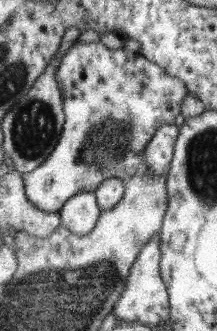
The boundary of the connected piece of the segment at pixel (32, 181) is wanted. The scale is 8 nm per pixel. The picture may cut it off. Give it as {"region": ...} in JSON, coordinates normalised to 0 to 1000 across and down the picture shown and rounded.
{"region":[[[470,127],[419,130],[336,130],[332,142],[304,154],[304,166],[276,178],[267,208],[258,208],[258,245],[290,305],[290,332],[300,341],[300,369],[290,396],[249,444],[249,453],[217,471],[217,480],[180,502],[180,508],[106,526],[111,562],[124,565],[124,601],[143,607],[171,628],[194,637],[267,640],[290,631],[309,610],[355,586],[392,580],[433,580],[442,565],[470,559],[493,541],[516,535],[567,541],[576,550],[618,526],[645,520],[650,502],[673,477],[673,453],[682,432],[728,402],[733,384],[770,375],[802,375],[802,360],[829,347],[829,317],[843,317],[848,296],[862,293],[876,269],[839,242],[811,236],[760,205],[728,202],[724,190],[700,181],[664,178],[664,169],[636,172],[636,160],[581,160],[571,145],[507,148]]]}

